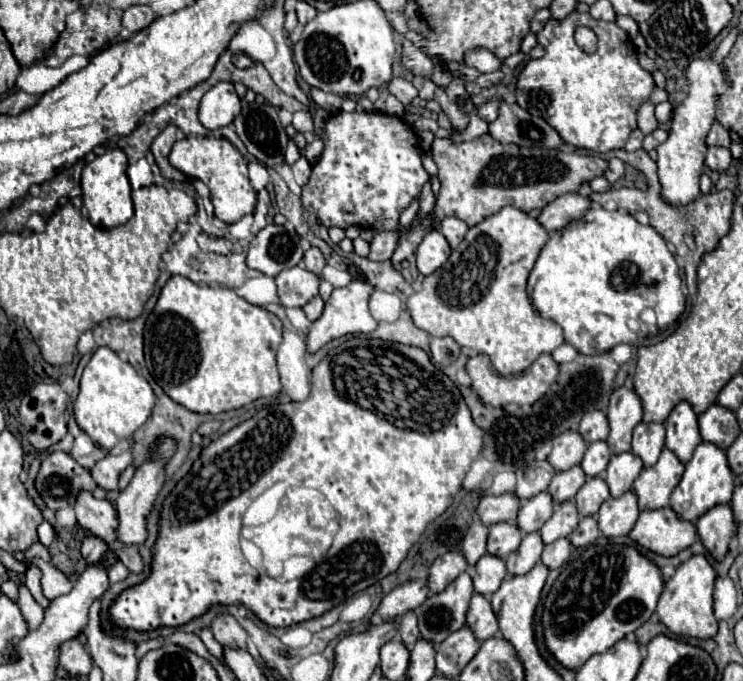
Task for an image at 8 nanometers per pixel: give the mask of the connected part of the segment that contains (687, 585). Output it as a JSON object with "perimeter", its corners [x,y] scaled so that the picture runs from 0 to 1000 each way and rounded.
{"perimeter":[[[931,816],[926,819],[921,828],[915,828],[910,834],[910,843],[894,858],[894,869],[888,872],[886,890],[883,890],[883,902],[886,910],[910,934],[923,934],[923,937],[939,937],[939,940],[953,940],[964,934],[966,925],[966,913],[958,902],[958,860],[964,855],[964,840],[961,834],[953,828],[953,822],[948,816]]]}

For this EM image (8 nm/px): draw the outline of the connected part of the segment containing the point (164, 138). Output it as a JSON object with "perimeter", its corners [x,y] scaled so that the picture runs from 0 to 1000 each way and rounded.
{"perimeter":[[[237,185],[221,188],[221,191],[210,200],[210,206],[207,206],[207,211],[205,211],[205,226],[207,226],[210,241],[213,241],[213,247],[215,247],[215,253],[218,253],[221,261],[240,264],[240,267],[256,267],[256,258],[253,258],[253,256],[237,250],[237,247],[229,244],[229,238],[226,238],[226,226],[229,226],[231,211],[234,211],[234,206],[237,206],[237,191],[240,191]]]}

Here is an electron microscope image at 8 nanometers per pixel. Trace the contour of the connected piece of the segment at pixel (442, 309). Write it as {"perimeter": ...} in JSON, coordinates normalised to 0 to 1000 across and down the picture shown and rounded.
{"perimeter":[[[692,302],[635,332],[600,388],[573,405],[568,426],[549,438],[557,476],[579,493],[606,493],[619,508],[657,520],[678,552],[708,543],[729,517],[743,517],[759,502],[756,482],[729,467],[708,432],[711,402],[738,349],[721,320]]]}

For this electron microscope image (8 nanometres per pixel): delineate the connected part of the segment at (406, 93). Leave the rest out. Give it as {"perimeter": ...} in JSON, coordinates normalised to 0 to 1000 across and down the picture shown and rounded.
{"perimeter":[[[528,115],[525,123],[522,123],[522,132],[525,132],[525,138],[530,138],[544,156],[549,156],[549,153],[563,141],[563,129],[560,129],[555,120],[544,117],[544,115]]]}

